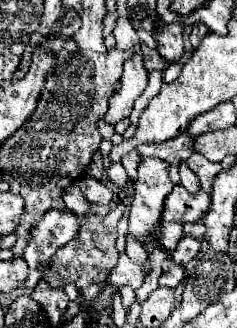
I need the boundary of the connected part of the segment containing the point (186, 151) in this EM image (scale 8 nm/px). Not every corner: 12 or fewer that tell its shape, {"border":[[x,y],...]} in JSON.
{"border":[[180,134],[160,144],[136,148],[174,166],[194,152],[194,140]]}

